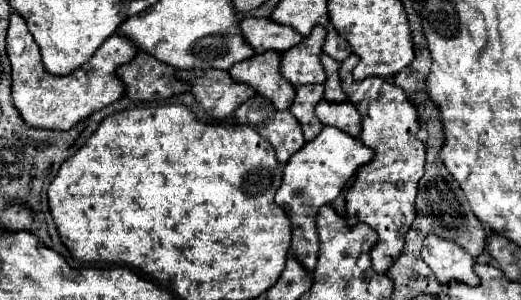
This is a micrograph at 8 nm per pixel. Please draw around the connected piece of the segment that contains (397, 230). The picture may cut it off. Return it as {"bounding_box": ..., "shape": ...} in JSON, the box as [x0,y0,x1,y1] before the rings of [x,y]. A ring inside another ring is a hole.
{"bounding_box":[340,55,426,273],"shape":[[[350,55],[340,67],[340,85],[348,95],[348,101],[356,105],[362,117],[360,141],[374,151],[370,163],[362,165],[354,177],[352,187],[346,193],[346,221],[350,227],[358,223],[370,225],[378,233],[378,243],[372,247],[372,267],[376,273],[386,273],[394,259],[402,253],[404,235],[410,229],[416,209],[416,189],[424,175],[426,147],[416,137],[420,125],[414,105],[406,99],[404,89],[390,85],[382,77],[366,77],[364,81],[352,79],[356,57]]]}

